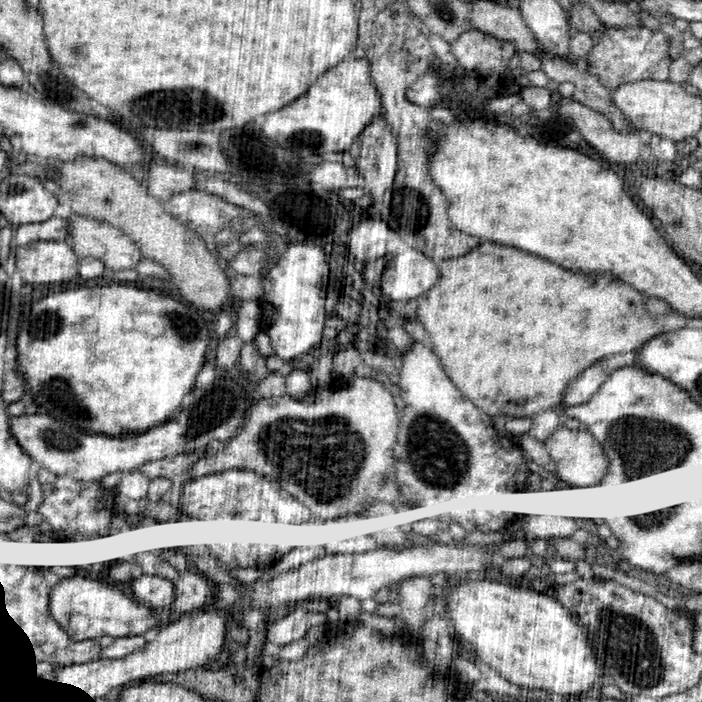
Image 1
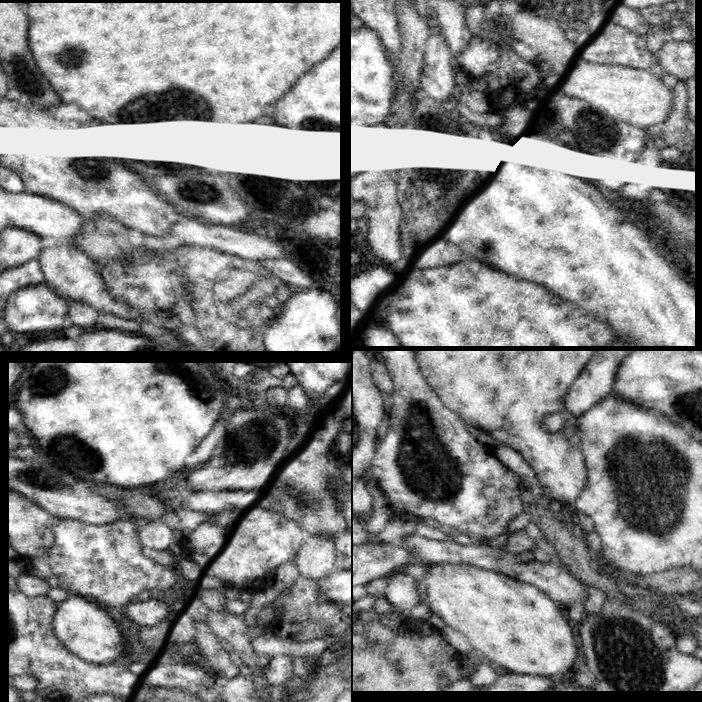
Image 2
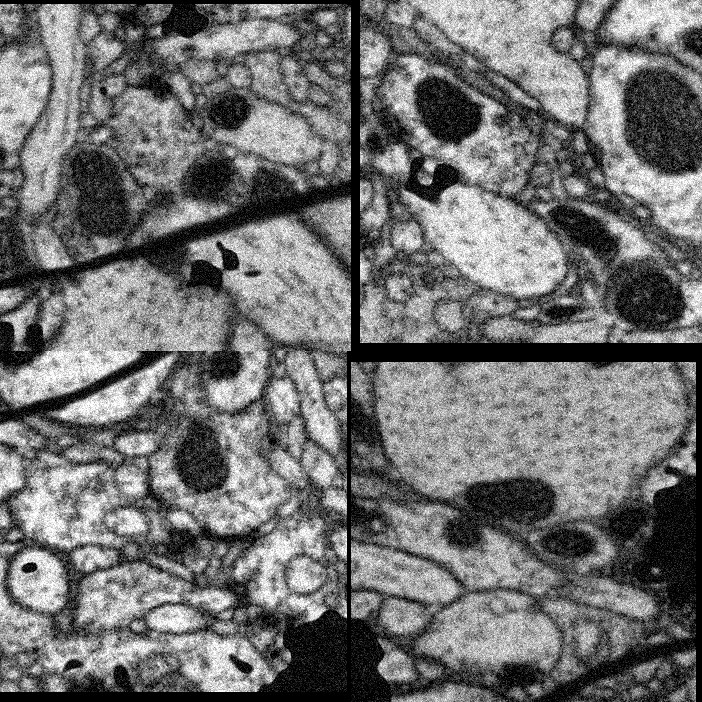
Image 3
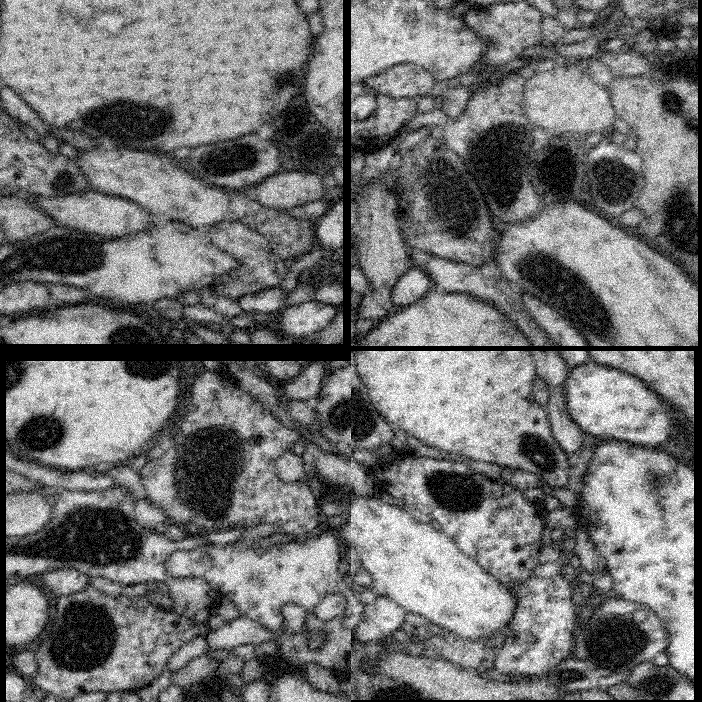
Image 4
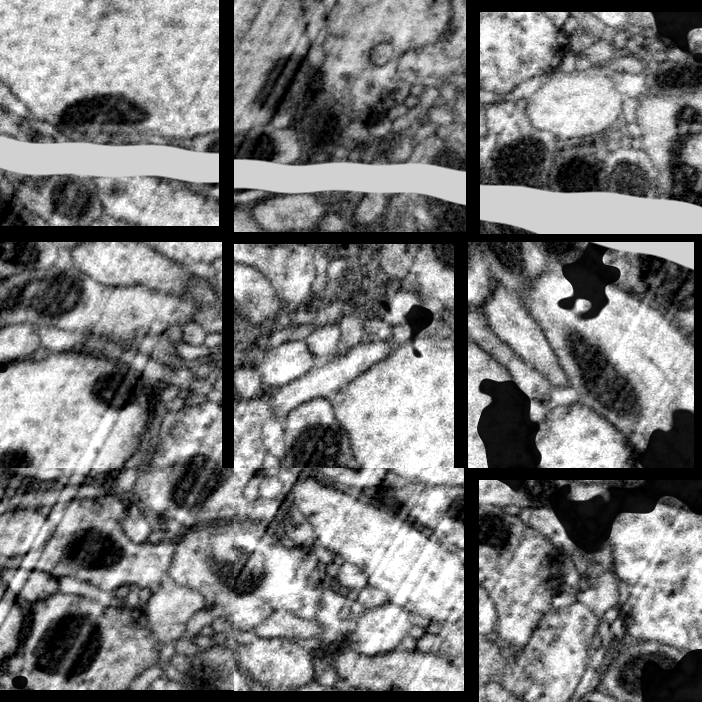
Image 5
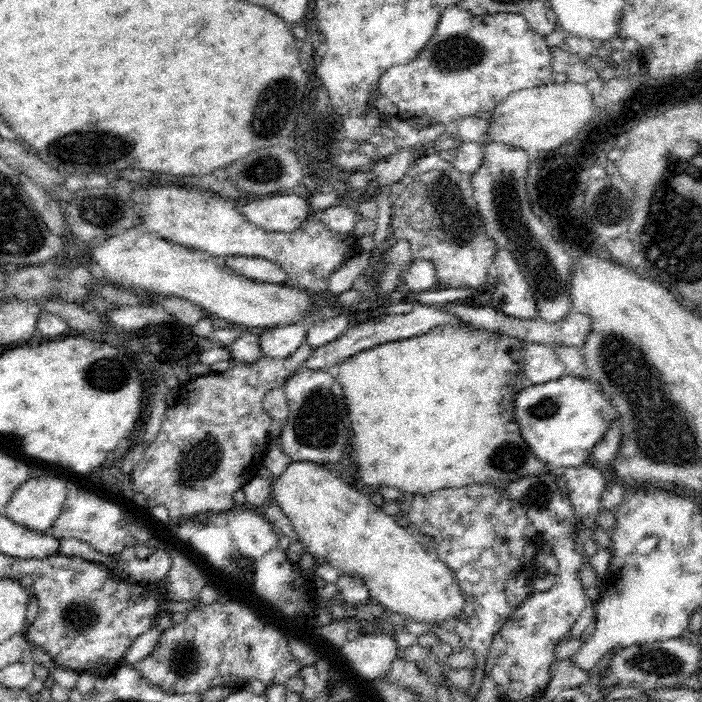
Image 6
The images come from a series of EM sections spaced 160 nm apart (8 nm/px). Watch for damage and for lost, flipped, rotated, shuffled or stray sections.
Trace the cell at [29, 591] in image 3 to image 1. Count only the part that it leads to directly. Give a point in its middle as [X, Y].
[88, 610]

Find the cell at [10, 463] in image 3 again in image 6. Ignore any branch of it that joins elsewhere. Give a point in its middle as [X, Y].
[36, 504]

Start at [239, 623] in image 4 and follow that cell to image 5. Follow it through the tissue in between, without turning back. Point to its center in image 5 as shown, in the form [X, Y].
[282, 623]

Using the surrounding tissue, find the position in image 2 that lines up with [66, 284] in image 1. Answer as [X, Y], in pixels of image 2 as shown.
[62, 328]

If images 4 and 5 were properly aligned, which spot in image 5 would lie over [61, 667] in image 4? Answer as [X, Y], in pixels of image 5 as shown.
[51, 675]

